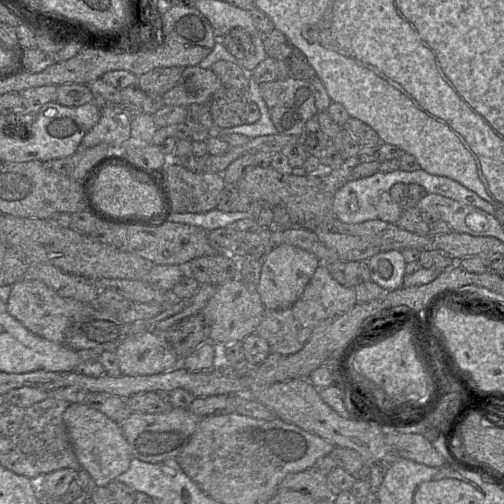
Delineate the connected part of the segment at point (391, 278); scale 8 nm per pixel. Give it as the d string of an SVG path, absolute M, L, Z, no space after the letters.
M402 250L378 253L367 260L370 280L384 291L396 290L403 286L406 264Z

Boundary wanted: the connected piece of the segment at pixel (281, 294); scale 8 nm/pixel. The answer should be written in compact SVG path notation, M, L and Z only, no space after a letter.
M280 244L271 248L262 265L257 284L264 309L280 310L292 306L320 265L320 260L314 254L299 247Z

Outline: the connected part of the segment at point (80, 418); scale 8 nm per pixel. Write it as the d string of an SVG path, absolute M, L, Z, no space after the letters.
M83 403L70 404L63 420L81 469L91 475L97 487L106 487L128 470L134 457L119 424Z

